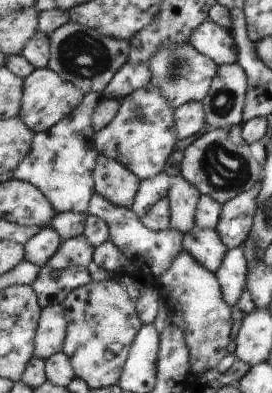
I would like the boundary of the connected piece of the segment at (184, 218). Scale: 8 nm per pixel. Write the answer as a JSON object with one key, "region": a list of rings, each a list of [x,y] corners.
{"region":[[[180,175],[173,178],[167,198],[170,202],[170,228],[185,236],[195,227],[195,210],[201,200],[201,192],[194,184]]]}

